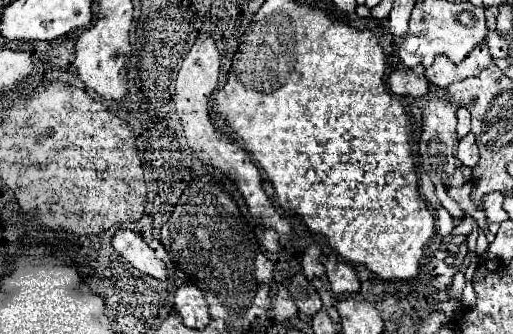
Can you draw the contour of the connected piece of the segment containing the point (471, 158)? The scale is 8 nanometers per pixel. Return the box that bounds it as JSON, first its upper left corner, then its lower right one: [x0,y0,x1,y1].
[455,133,479,167]

